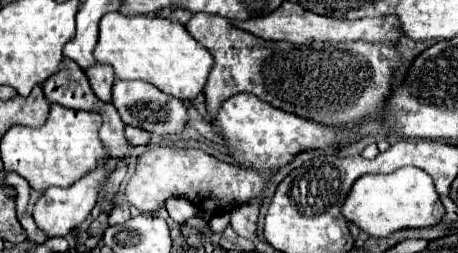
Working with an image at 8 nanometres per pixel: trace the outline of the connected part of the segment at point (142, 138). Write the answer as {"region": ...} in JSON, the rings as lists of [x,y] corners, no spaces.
{"region":[[[126,126],[126,140],[134,146],[140,144],[150,144],[150,132],[142,130],[142,128],[134,128],[134,126]]]}

